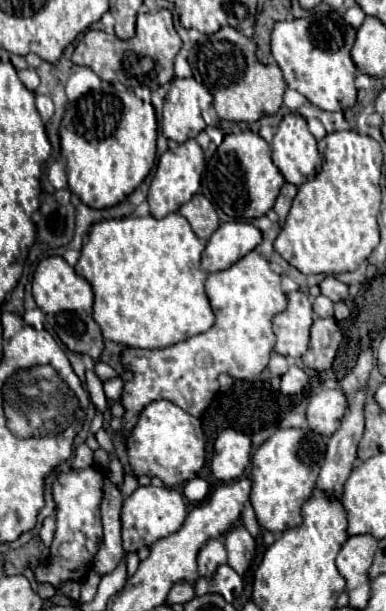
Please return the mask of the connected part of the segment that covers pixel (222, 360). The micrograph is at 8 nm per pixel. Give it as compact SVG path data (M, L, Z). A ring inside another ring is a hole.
M249 252L243 260L235 262L231 268L209 274L205 280L205 294L215 312L215 324L205 334L191 336L183 342L177 342L173 346L159 348L159 350L123 348L121 362L125 370L133 374L133 378L125 382L123 398L121 398L121 404L127 410L123 416L125 432L133 430L139 412L153 400L173 400L187 414L199 418L207 410L207 406L213 402L215 394L219 392L219 384L217 384L219 374L229 374L231 378L241 378L241 380L253 380L267 368L269 356L275 346L271 320L275 314L283 312L283 308L287 306L287 296L281 290L281 276L269 268L269 262L259 252Z

